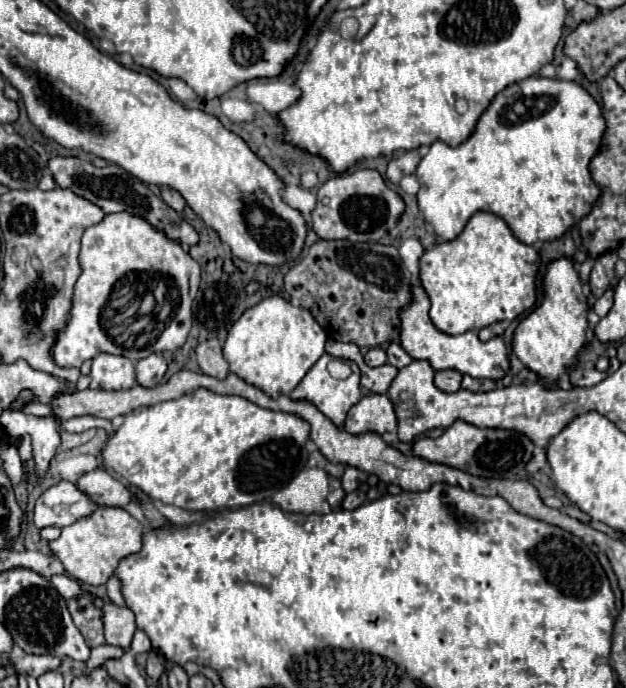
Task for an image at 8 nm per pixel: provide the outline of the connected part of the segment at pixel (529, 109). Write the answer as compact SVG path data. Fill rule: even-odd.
M531 76L523 82L511 84L493 98L479 118L475 132L463 144L457 148L451 148L445 142L431 144L429 154L421 158L415 172L421 184L417 194L419 210L443 240L457 238L457 234L461 234L461 226L469 222L469 214L485 210L499 214L513 234L525 244L535 244L537 240L553 242L571 226L581 222L601 196L601 188L589 174L589 162L601 148L601 134L605 134L601 108L577 82Z

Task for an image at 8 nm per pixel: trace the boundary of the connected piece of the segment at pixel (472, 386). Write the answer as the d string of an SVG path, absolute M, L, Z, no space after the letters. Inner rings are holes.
M465 374L463 382L461 382L461 388L471 390L471 392L487 392L487 390L495 388L495 382L493 380L477 380L477 378L471 378L471 376Z

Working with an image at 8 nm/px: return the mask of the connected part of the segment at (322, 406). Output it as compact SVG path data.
M323 354L301 380L301 384L289 394L289 398L311 402L337 428L343 428L349 408L353 408L361 400L359 368L353 362L349 362L351 376L347 380L337 380L327 372L327 364L331 360L333 358L329 354Z

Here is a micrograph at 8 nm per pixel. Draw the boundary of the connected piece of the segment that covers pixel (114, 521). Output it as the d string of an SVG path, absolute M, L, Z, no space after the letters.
M97 508L89 518L81 518L71 526L61 530L61 536L49 542L51 552L63 562L69 576L83 584L107 584L107 580L115 574L121 558L129 554L137 554L143 546L145 524L135 520L123 508Z

